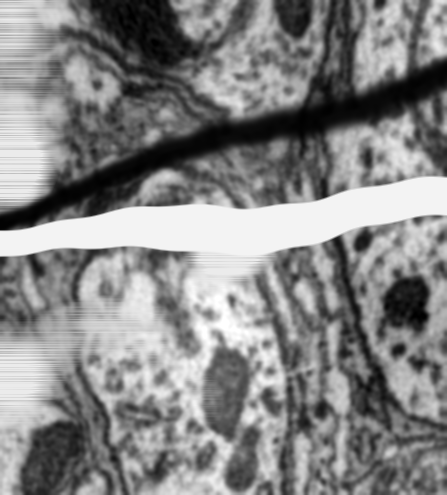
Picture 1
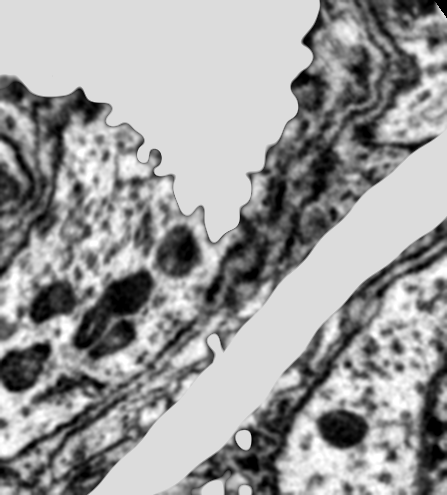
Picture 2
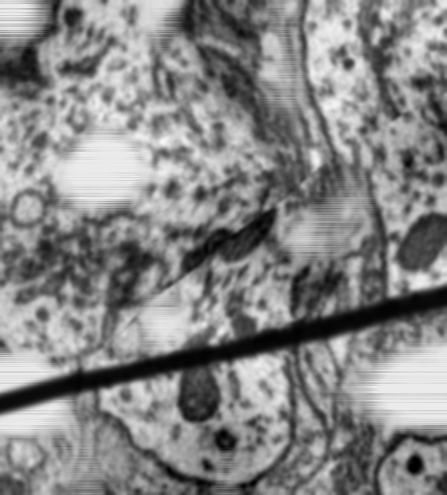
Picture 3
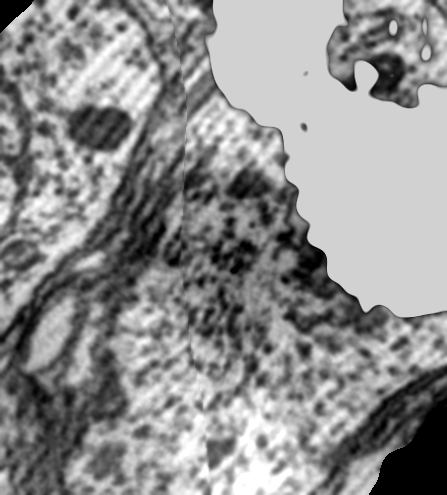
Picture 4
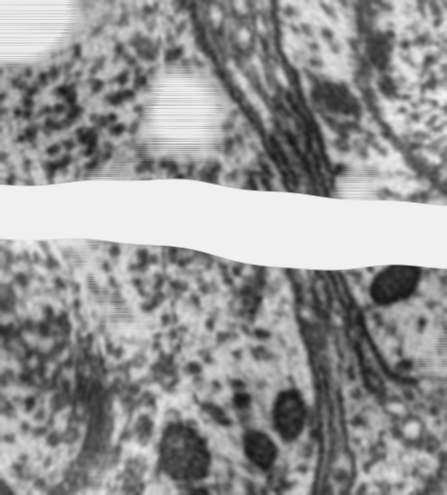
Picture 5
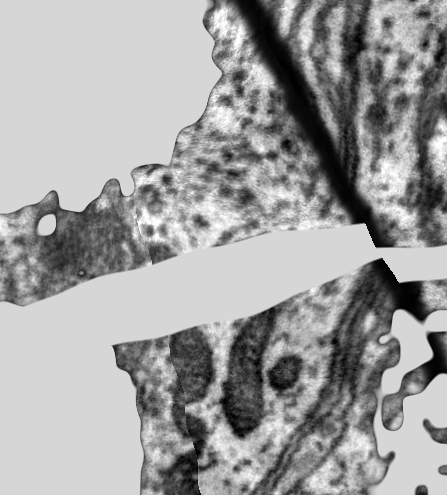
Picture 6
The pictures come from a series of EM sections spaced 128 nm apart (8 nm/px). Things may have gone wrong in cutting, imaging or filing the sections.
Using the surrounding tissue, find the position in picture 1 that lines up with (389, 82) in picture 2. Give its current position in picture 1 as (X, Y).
(225, 86)

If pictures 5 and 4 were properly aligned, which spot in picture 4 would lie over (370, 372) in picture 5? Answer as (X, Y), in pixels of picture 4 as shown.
(167, 95)

